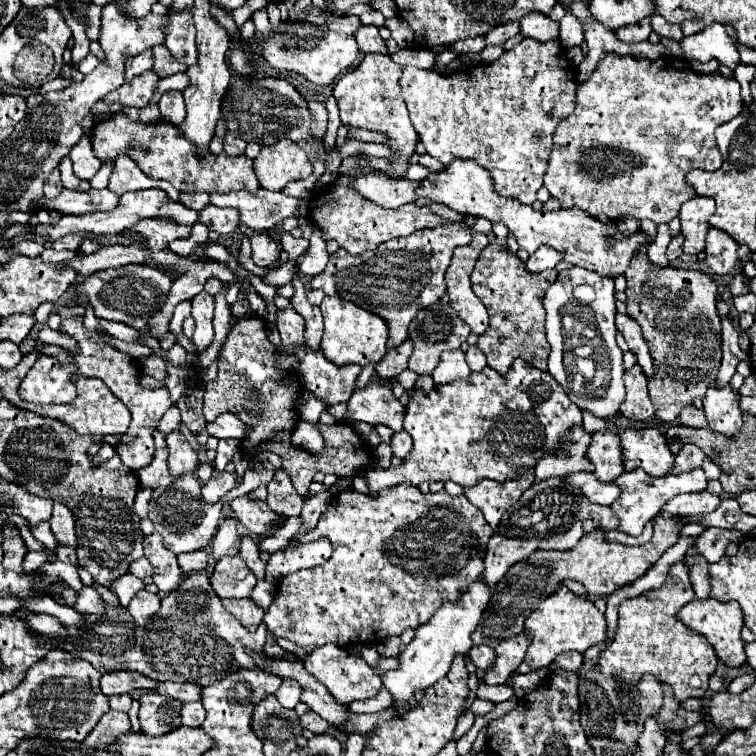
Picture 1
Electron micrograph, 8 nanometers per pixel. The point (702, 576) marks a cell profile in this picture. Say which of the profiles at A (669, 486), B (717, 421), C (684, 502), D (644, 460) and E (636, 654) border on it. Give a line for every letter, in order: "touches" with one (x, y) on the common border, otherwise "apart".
A: apart
B: apart
C: apart
D: apart
E: touches (689, 577)

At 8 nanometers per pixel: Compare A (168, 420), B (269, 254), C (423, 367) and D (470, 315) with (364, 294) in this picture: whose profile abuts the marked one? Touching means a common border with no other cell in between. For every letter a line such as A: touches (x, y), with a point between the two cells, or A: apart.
A: apart
B: apart
C: touches (415, 316)
D: touches (450, 261)

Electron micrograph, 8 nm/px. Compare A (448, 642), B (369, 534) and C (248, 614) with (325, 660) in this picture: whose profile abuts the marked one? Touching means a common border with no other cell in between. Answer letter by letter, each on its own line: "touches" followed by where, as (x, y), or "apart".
A: touches (381, 681)
B: touches (328, 643)
C: apart

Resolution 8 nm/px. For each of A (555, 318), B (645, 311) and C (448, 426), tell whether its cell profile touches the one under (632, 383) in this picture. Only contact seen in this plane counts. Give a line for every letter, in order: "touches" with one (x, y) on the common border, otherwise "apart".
A: touches (624, 391)
B: touches (650, 397)
C: apart

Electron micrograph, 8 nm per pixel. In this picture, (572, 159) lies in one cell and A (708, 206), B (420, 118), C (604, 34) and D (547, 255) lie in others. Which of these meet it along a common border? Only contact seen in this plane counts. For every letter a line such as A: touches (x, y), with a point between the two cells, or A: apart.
A: touches (683, 203)
B: touches (555, 130)
C: touches (595, 68)
D: apart

